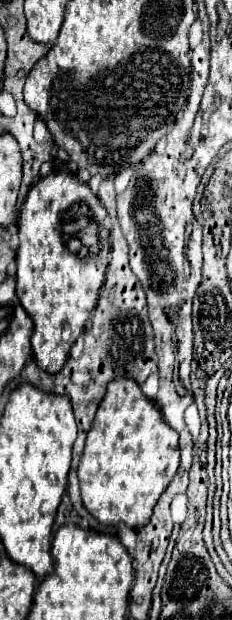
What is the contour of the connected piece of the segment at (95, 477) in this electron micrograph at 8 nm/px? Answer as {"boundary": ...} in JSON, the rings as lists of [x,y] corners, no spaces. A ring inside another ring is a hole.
{"boundary":[[[114,378],[108,384],[108,392],[106,392],[104,400],[100,402],[92,428],[86,436],[86,446],[82,452],[80,466],[78,466],[82,502],[84,502],[86,510],[102,524],[114,526],[114,524],[122,522],[130,528],[144,526],[144,524],[148,524],[154,504],[158,502],[158,498],[164,492],[164,488],[168,486],[168,482],[174,478],[178,466],[180,466],[178,434],[170,426],[166,426],[160,410],[154,406],[152,400],[148,400],[142,394],[140,386],[134,380]]]}

